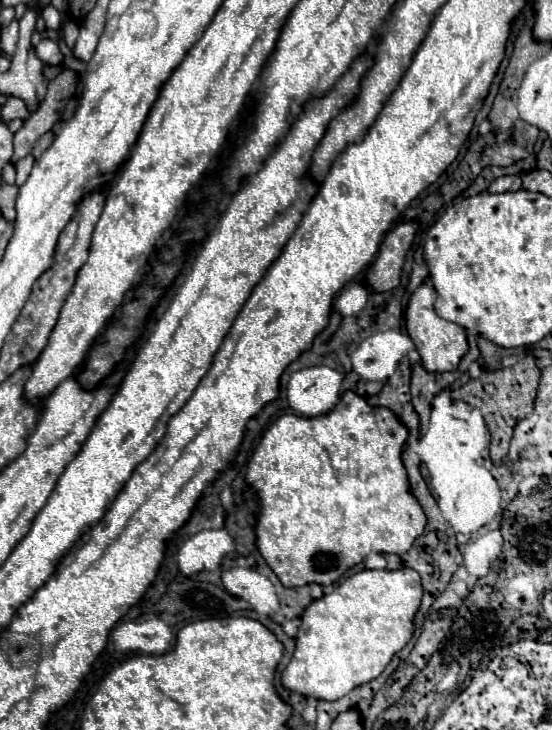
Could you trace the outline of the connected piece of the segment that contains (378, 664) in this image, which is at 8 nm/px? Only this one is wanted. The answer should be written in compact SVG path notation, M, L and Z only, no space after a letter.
M362 570L348 580L344 580L330 594L320 600L312 600L302 618L296 634L296 648L292 662L282 672L282 686L304 698L316 698L324 702L334 702L356 686L362 686L382 674L390 664L392 656L402 650L414 632L414 614L418 612L422 600L420 576L410 570Z

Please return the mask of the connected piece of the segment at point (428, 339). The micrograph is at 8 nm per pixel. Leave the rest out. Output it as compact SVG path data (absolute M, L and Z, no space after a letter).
M422 284L410 296L410 302L408 302L408 308L406 308L406 332L412 338L416 350L422 358L422 366L428 372L454 372L458 368L462 356L468 352L466 334L458 324L448 322L434 312L434 306L432 306L434 296L432 294L434 294L434 290L430 286Z

